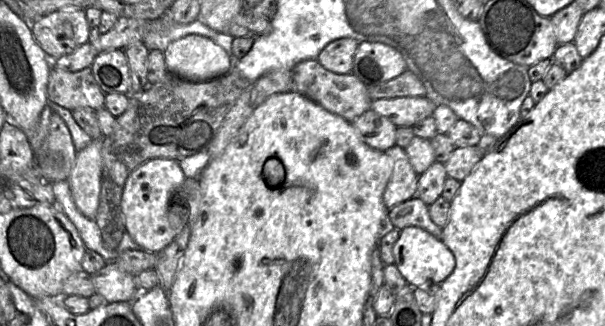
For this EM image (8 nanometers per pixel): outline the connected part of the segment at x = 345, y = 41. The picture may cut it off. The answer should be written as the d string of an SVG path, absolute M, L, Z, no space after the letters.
M340 38L327 44L316 60L329 71L349 74L353 70L358 46L359 43L352 38Z

